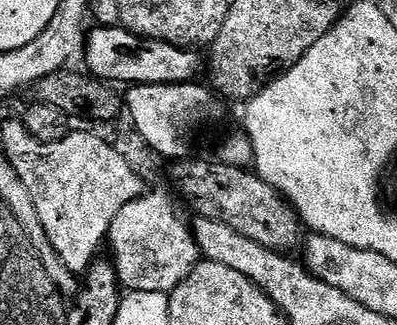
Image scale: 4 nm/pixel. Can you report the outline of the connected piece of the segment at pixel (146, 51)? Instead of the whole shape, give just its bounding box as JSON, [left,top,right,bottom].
[88,28,199,85]

